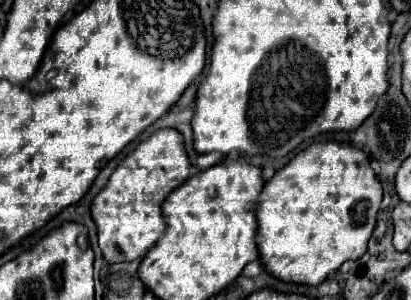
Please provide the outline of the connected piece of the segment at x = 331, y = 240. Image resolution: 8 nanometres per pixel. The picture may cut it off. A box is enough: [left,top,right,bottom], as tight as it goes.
[255,140,383,284]

